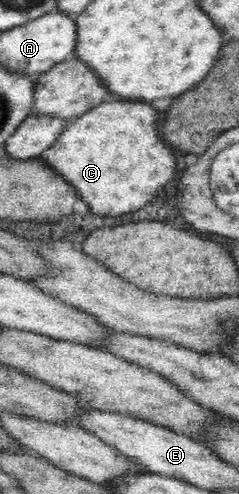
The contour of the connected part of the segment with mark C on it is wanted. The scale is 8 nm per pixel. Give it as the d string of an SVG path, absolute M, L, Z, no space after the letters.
M127 99L119 103L108 100L68 124L55 145L43 151L40 157L69 181L83 199L91 203L93 213L103 217L135 213L173 181L177 169L177 157L157 133L157 119L157 109L147 102Z

